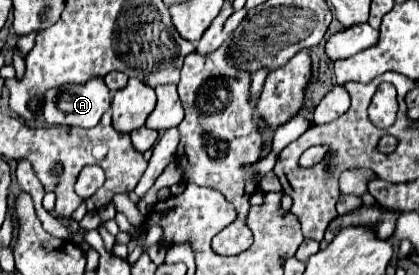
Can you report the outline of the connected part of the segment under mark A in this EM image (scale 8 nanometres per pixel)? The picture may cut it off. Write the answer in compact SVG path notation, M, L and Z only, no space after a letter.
M91 77L83 85L61 85L55 89L49 89L39 101L31 99L27 105L31 111L41 111L41 117L47 125L69 125L69 127L83 127L91 129L99 123L103 113L111 107L111 95L103 81L103 77Z

